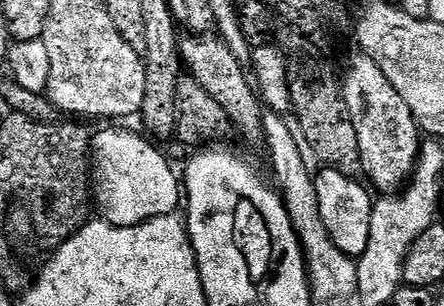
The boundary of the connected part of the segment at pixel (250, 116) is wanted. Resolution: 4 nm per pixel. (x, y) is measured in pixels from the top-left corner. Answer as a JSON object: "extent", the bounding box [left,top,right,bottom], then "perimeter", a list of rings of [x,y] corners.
{"extent":[179,34,264,145],"perimeter":[[[189,34],[189,37],[182,37],[179,40],[180,52],[182,63],[188,70],[190,77],[192,77],[197,83],[202,84],[203,88],[206,89],[211,96],[215,97],[215,100],[219,101],[219,106],[223,108],[224,112],[227,113],[230,125],[241,134],[242,138],[251,143],[260,145],[263,139],[263,128],[262,128],[262,116],[264,112],[264,105],[260,95],[249,87],[247,82],[247,72],[242,68],[241,64],[231,50],[229,46],[223,41],[217,34]]]}

